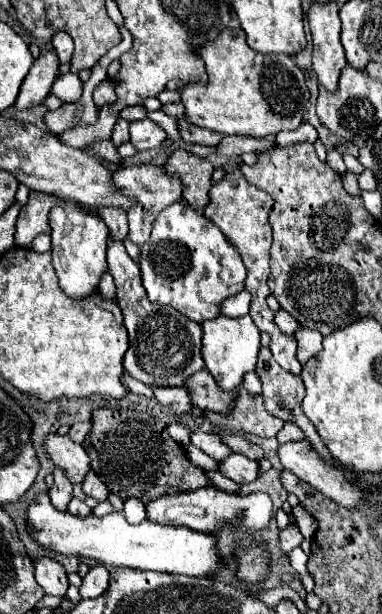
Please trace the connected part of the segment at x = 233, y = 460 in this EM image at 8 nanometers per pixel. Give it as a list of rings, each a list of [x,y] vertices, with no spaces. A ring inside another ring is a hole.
[[[231,454],[231,456],[227,456],[225,460],[221,460],[219,472],[225,474],[227,478],[235,480],[237,484],[253,482],[253,480],[257,480],[257,476],[261,474],[259,462],[249,460],[249,458],[243,456],[243,454]]]

